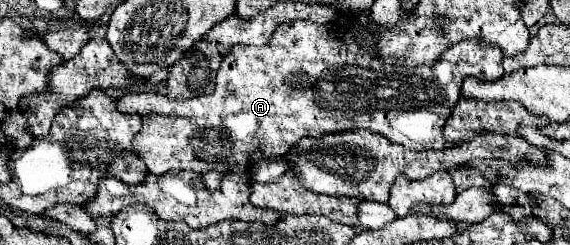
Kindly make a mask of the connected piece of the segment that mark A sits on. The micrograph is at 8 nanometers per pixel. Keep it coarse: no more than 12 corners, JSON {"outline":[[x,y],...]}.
{"outline":[[333,24],[233,46],[215,94],[125,94],[151,174],[227,172],[373,130],[445,150],[463,40],[393,66]]}

